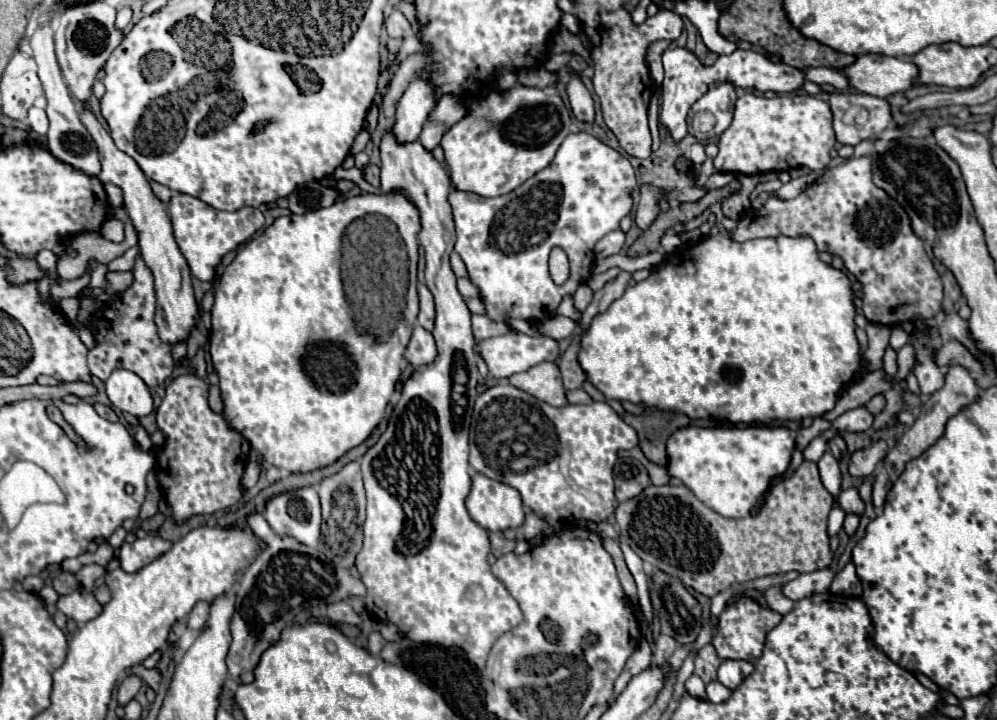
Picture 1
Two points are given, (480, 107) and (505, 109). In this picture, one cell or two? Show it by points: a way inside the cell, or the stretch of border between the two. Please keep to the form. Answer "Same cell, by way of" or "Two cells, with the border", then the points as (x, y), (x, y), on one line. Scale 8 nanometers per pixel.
Same cell, by way of (493, 116)

